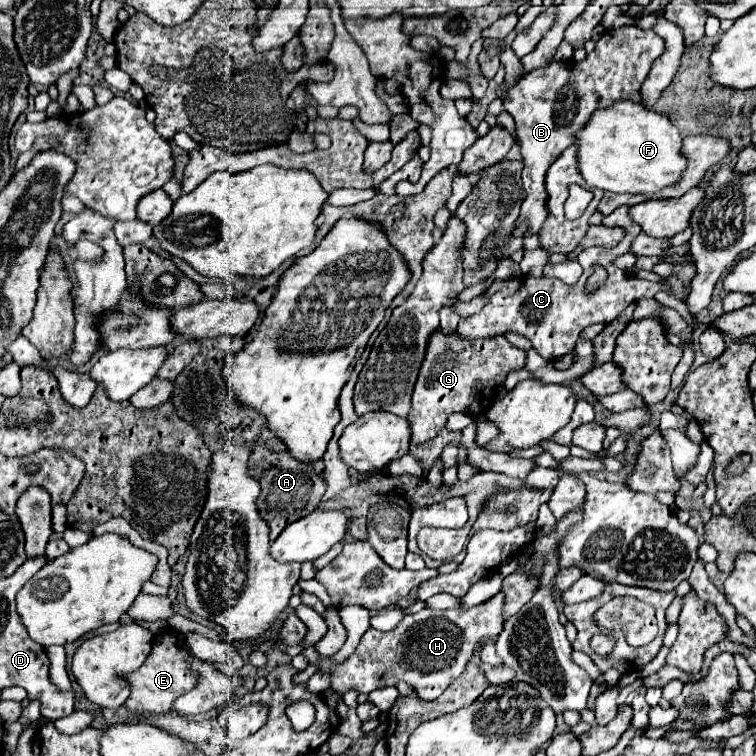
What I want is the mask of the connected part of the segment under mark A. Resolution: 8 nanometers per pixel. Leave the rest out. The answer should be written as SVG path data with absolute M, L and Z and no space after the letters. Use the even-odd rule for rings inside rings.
M255 445L255 451L249 457L249 473L251 473L251 477L261 481L261 493L257 499L257 509L263 517L263 521L267 521L267 525L271 527L273 539L287 525L291 525L293 521L311 513L319 505L319 501L325 493L325 481L313 473L313 465L295 461L293 457L289 457L287 451L275 455L267 447Z

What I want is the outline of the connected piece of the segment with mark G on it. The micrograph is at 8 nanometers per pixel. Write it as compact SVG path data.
M433 333L427 345L425 361L419 371L419 379L413 391L413 405L407 421L411 425L411 443L421 445L433 439L447 423L451 413L469 413L477 395L477 413L481 415L495 401L497 385L503 385L511 371L527 365L527 353L513 347L505 337L491 337L483 341L459 339L453 335Z

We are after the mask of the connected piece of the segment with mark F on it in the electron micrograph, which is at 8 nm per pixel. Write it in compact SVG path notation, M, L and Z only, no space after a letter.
M615 101L611 107L597 109L593 117L575 133L577 145L577 169L589 187L613 193L657 193L667 185L679 181L681 171L687 167L687 159L681 155L681 135L675 125L661 113L655 113L641 103Z

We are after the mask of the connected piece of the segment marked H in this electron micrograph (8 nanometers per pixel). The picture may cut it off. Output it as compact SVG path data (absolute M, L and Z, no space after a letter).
M497 593L489 601L471 607L467 611L447 609L433 611L421 609L415 615L405 615L403 621L389 633L381 633L377 629L369 629L361 637L361 645L357 651L341 665L333 665L331 659L323 659L317 655L315 647L303 649L303 655L309 663L319 663L319 669L331 669L331 687L333 691L345 693L349 689L357 689L359 693L371 693L379 687L395 685L397 681L407 681L415 687L417 695L425 701L437 699L451 681L455 681L465 665L471 661L475 647L495 643L497 635L503 629L503 593Z

